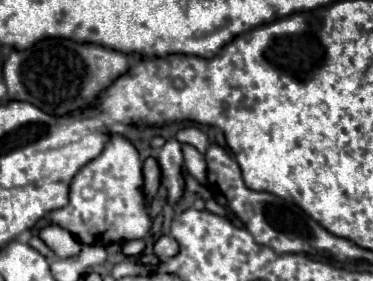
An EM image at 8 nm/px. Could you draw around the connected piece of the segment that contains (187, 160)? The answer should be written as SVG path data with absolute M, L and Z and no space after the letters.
M188 144L182 146L182 154L184 154L184 166L186 166L186 170L198 182L204 184L206 182L206 160L204 160L204 156L194 146L188 146Z

